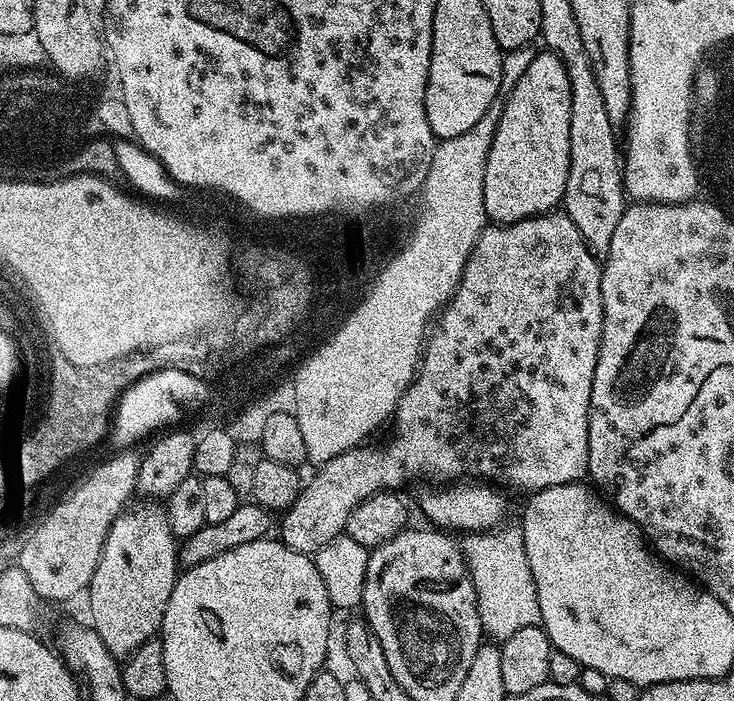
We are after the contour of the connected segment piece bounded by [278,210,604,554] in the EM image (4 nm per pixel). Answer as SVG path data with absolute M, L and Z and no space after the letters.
M553 210L544 213L542 216L531 216L530 218L519 220L513 224L498 224L495 226L485 227L484 231L480 233L479 238L476 239L476 244L472 248L472 253L466 262L464 273L460 279L460 284L456 288L456 293L454 293L451 300L444 305L442 311L439 313L438 319L435 321L434 327L431 329L430 335L427 337L424 351L420 357L420 366L415 378L412 380L412 385L405 390L402 394L402 398L398 402L398 406L396 407L394 413L394 421L396 420L396 436L390 437L385 444L374 445L373 448L368 448L369 446L357 446L355 448L351 448L350 450L346 450L337 456L329 455L327 459L325 459L328 461L326 461L325 464L322 465L321 468L309 478L309 480L307 477L306 483L303 487L301 487L300 493L298 494L298 498L283 513L282 519L284 519L284 521L282 521L281 524L279 521L278 524L279 539L283 540L286 546L290 546L290 550L298 550L299 552L315 554L322 546L326 546L326 542L330 542L336 536L341 535L345 529L347 529L350 514L363 500L373 496L374 494L378 494L382 490L400 490L400 487L402 487L403 484L408 484L411 480L428 480L424 482L431 482L436 486L444 486L449 482L460 482L465 478L475 478L477 481L491 482L493 485L503 486L505 489L521 488L521 490L524 491L524 494L541 492L543 488L558 486L559 484L575 484L583 481L585 477L588 476L588 407L590 406L590 390L592 389L592 383L594 382L594 366L598 362L600 335L602 334L602 322L604 321L604 311L602 310L602 286L600 285L601 271L601 261L597 260L596 257L593 256L591 250L585 246L584 239L578 230L578 226L574 226L574 222L563 211Z

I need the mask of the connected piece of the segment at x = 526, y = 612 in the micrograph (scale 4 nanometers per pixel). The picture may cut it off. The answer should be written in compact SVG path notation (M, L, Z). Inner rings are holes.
M519 523L507 524L486 532L467 533L462 540L464 561L468 563L468 573L472 576L478 598L480 626L483 635L496 642L510 638L510 634L522 630L522 626L540 624L538 590L526 558L524 530Z

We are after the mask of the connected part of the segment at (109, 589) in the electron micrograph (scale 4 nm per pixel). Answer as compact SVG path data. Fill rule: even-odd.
M156 502L140 503L144 504L133 503L125 508L112 524L94 570L94 578L90 578L86 589L88 616L92 619L89 620L90 626L98 638L102 638L106 650L117 658L128 657L138 650L138 646L142 646L142 642L153 639L159 633L166 614L166 602L170 602L170 594L174 594L178 575L178 540L172 534L167 511Z

